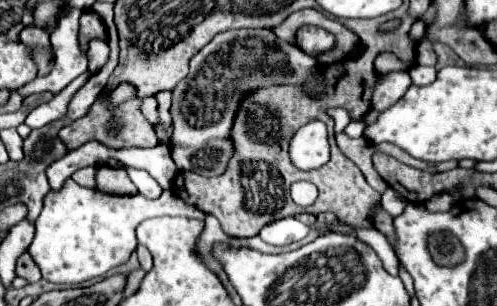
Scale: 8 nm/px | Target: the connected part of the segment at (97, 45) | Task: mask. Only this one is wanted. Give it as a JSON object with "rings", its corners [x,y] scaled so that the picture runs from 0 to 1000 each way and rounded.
{"rings":[[[183,131],[179,137],[179,163],[175,163],[175,190],[179,190],[179,235],[191,242],[199,235],[199,222],[207,222],[207,209],[215,209],[219,196],[219,150],[207,131]]]}

